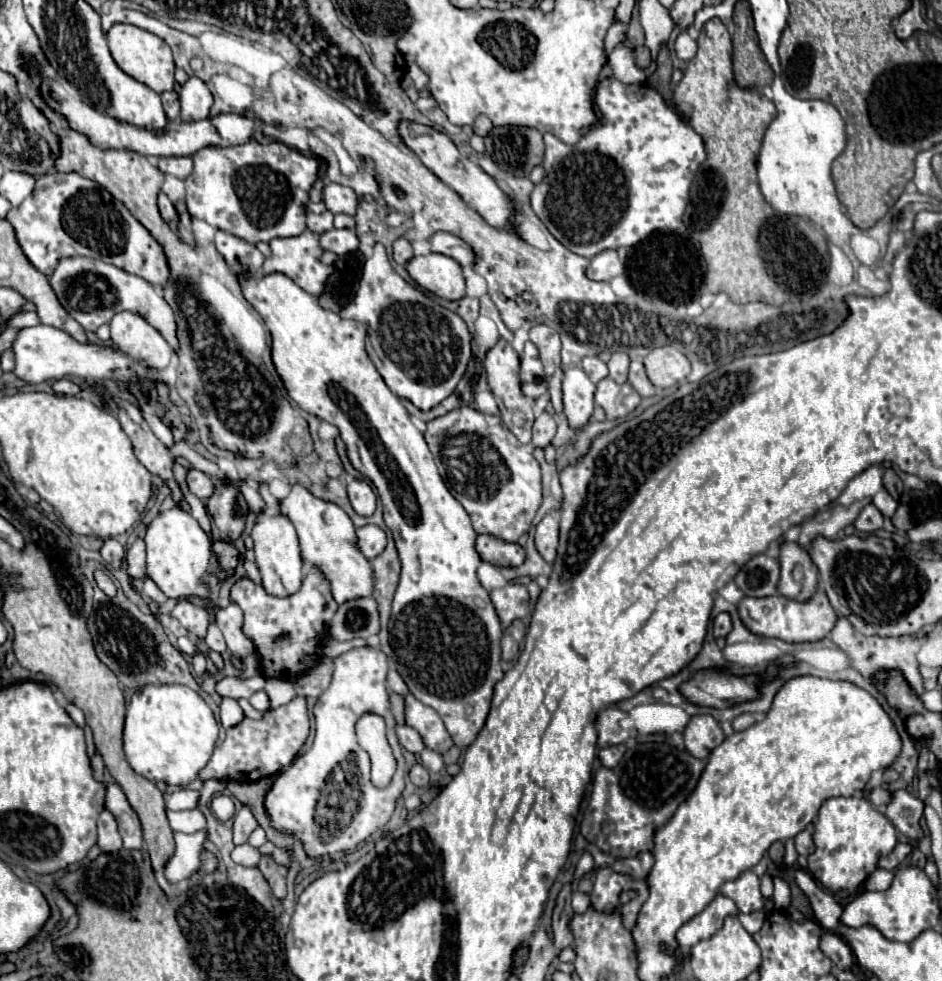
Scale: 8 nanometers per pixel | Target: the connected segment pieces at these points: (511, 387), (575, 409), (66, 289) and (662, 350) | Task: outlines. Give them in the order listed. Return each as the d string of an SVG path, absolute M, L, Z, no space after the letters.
M499 338L499 342L487 352L485 356L485 372L487 372L487 382L489 388L497 400L503 424L523 442L529 444L531 442L531 426L533 426L533 400L523 396L521 386L519 386L519 356L513 350L513 346L509 342L505 342L503 338Z
M567 368L563 378L563 406L573 430L583 430L595 408L595 384L581 368Z
M63 258L55 268L55 274L49 278L59 302L63 308L87 330L95 332L101 324L107 324L117 312L129 310L143 316L155 330L163 334L173 350L179 350L177 340L177 322L171 306L167 306L163 292L135 274L127 274L111 264L103 264L93 258Z
M659 346L645 356L645 368L649 380L657 388L671 388L677 382L685 380L691 372L687 356L675 346Z

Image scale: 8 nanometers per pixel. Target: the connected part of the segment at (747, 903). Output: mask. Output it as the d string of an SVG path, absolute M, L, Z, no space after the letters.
M751 870L743 872L737 880L725 882L721 886L721 894L729 896L737 904L739 912L743 914L765 910L765 898L761 896L761 890L759 890L759 878Z

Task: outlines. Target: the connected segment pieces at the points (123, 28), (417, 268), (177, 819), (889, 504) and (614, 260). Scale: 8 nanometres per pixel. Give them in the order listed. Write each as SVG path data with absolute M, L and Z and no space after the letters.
M113 24L111 30L107 32L107 42L109 42L113 60L125 74L133 76L135 80L143 82L145 86L149 86L155 92L165 92L165 90L173 88L175 64L173 64L171 48L159 36L155 36L153 32L147 32L139 26L133 26L133 24Z
M427 254L427 256L413 256L407 262L409 276L425 290L447 298L459 300L465 296L465 280L461 274L461 266L443 254Z
M167 810L167 818L169 818L169 826L179 832L193 834L193 832L205 828L205 818L199 810L183 810L183 812Z
M881 490L879 494L875 494L873 504L881 510L881 514L883 514L885 518L891 518L893 512L895 512L895 508L897 508L897 500L893 500L887 490Z
M603 250L595 258L591 258L591 262L587 266L587 278L595 280L595 282L611 280L623 272L625 272L625 266L619 260L617 250Z

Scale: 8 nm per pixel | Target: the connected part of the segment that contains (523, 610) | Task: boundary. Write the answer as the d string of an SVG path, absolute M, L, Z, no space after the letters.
M509 582L503 588L497 588L491 592L493 606L501 618L503 628L507 628L515 618L527 618L531 614L531 598L529 590L523 584L513 584Z

